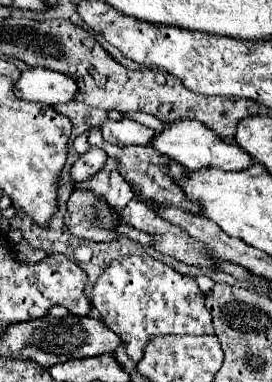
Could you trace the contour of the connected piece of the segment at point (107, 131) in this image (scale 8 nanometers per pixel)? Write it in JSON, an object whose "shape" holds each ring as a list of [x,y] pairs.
{"shape":[[[133,118],[107,120],[101,126],[103,138],[117,146],[149,146],[149,140],[155,136],[155,130],[139,124]]]}

